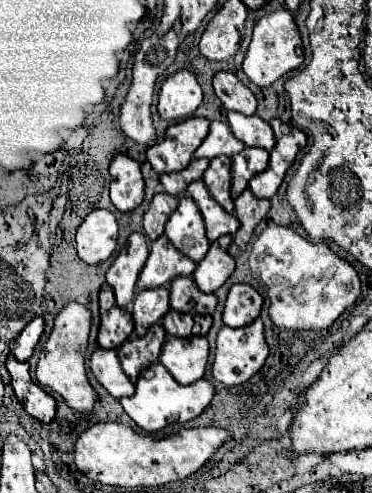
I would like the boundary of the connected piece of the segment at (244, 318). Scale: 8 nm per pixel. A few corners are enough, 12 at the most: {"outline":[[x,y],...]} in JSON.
{"outline":[[233,285],[223,321],[245,327],[259,317],[263,297],[251,285]]}

